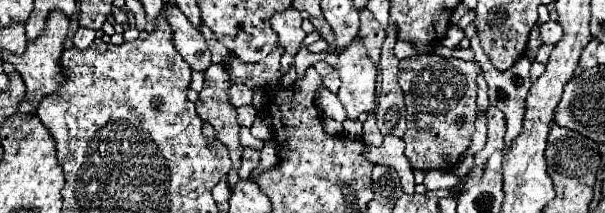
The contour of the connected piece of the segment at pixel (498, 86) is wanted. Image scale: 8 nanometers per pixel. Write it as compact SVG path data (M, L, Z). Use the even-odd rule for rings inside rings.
M475 34L471 38L471 48L475 50L475 60L481 64L481 70L483 70L483 76L489 84L489 102L493 106L497 106L503 114L505 114L505 124L507 124L507 132L505 132L505 144L507 148L511 146L511 140L515 140L515 136L521 132L523 128L523 112L525 112L525 98L527 98L527 92L531 88L531 80L529 80L529 68L531 68L531 62L527 56L519 58L509 70L501 72L497 68L493 68L493 64L489 62L489 58L485 56L481 44L479 44L479 36Z

